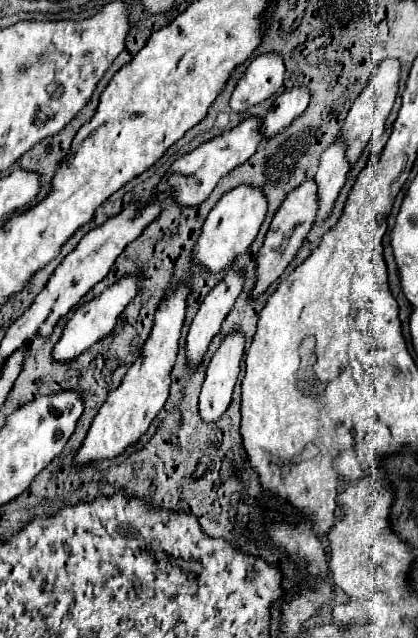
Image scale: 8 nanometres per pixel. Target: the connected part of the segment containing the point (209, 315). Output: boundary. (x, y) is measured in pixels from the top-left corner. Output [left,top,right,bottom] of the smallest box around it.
[186,270,242,374]

